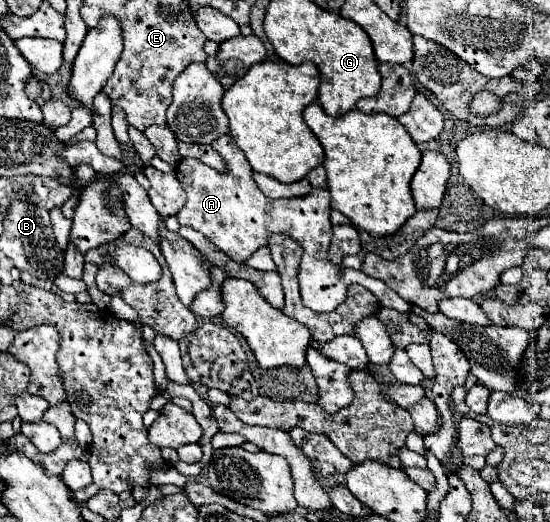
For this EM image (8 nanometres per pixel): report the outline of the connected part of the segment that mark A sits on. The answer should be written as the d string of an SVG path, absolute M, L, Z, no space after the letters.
M221 135L211 145L227 161L229 173L217 173L215 169L195 159L181 159L181 163L175 169L175 175L179 175L179 181L187 193L187 203L179 211L181 225L193 227L195 231L203 233L217 249L221 249L229 259L237 263L243 263L259 247L267 245L267 237L271 233L291 235L303 247L303 259L299 267L299 291L303 303L317 313L333 311L339 303L343 303L345 291L351 283L361 283L363 287L367 287L385 307L397 311L411 309L411 305L407 305L407 301L401 299L383 281L373 279L363 271L353 271L343 265L333 265L327 259L329 239L331 239L331 221L329 221L331 205L329 205L329 191L325 187L317 187L315 191L303 197L269 199L255 185L251 177L253 169L249 161L243 157L243 151L237 149L231 135Z

